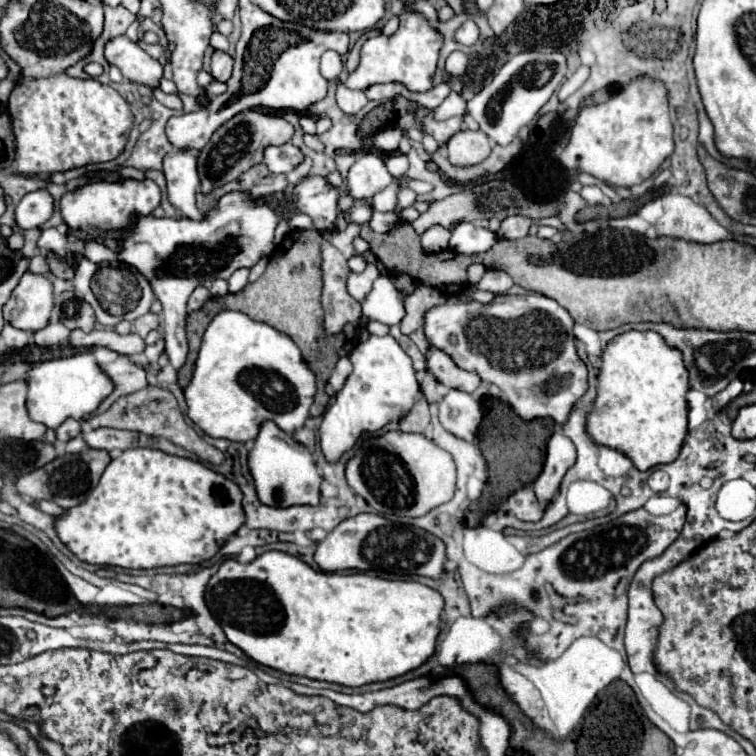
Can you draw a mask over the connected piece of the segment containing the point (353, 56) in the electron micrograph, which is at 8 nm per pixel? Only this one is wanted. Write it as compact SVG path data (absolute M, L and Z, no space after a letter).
M361 38L359 42L355 42L355 46L353 46L353 48L349 50L349 54L347 54L347 62L345 62L345 66L347 66L349 72L353 72L353 70L357 68L357 64L359 64L359 52L361 52L363 42L365 42L365 38Z

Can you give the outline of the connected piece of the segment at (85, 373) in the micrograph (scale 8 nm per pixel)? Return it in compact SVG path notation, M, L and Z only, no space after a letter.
M91 352L39 362L27 372L25 382L29 390L27 392L29 418L45 424L47 428L57 428L67 418L83 420L87 414L95 412L99 404L115 390L113 380L101 370Z

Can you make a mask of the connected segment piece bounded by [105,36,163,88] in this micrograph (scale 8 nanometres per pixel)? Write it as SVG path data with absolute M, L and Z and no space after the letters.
M115 36L105 44L105 60L117 66L127 80L149 88L155 88L163 76L163 66L127 36Z

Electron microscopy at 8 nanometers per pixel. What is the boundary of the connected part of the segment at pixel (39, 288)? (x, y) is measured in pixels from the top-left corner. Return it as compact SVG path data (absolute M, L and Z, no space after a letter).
M25 272L3 306L5 320L21 330L41 330L53 310L53 284L43 274Z

